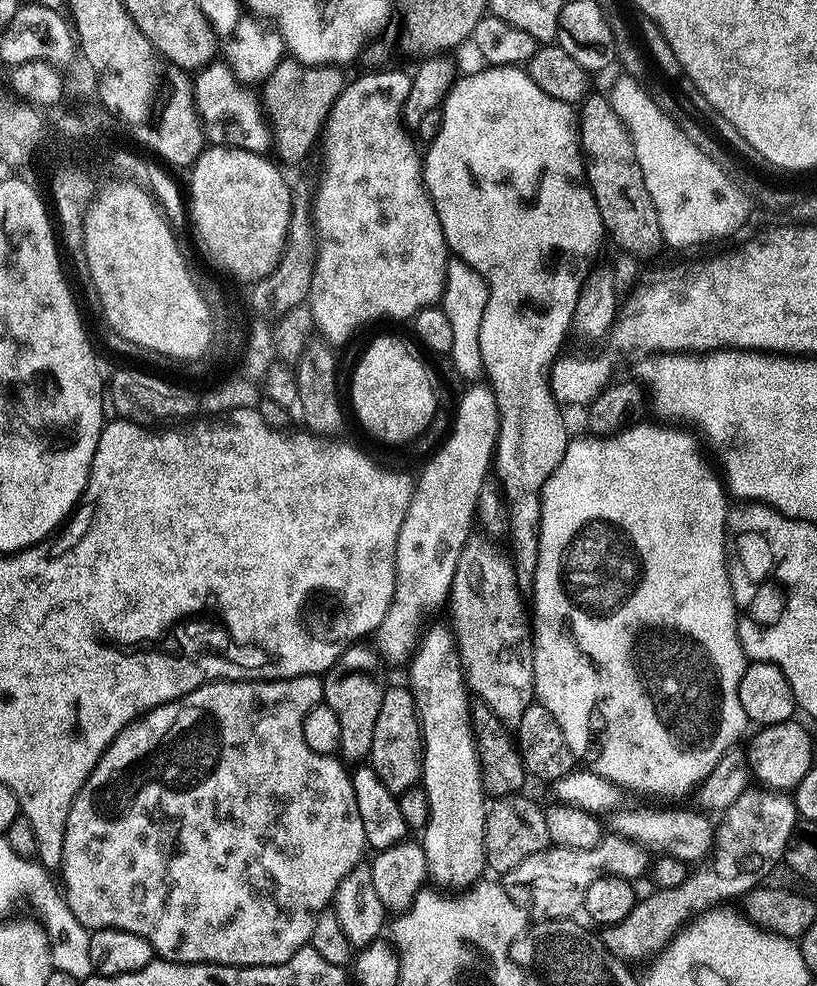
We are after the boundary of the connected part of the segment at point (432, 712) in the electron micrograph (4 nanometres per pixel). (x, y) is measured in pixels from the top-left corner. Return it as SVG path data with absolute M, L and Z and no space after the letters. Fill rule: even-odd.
M444 626L444 628L432 628L423 633L422 639L411 657L410 665L412 669L409 670L408 676L410 687L412 689L412 696L416 700L416 712L420 715L420 726L424 730L424 770L422 773L422 787L426 790L426 794L430 798L430 818L428 825L424 827L422 833L422 847L426 854L426 862L428 863L428 875L433 885L439 886L444 890L467 890L481 879L480 876L486 872L486 865L484 862L484 814L486 811L486 793L484 791L484 783L480 781L480 763L476 757L476 743L472 737L472 716L470 713L470 689L464 678L464 668L460 664L460 655L456 649L456 638L452 634L451 627Z

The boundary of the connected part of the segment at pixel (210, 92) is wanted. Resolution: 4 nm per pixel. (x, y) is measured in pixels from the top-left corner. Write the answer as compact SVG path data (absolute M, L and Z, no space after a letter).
M213 62L199 69L194 80L196 105L200 111L206 136L212 144L223 144L229 148L241 148L247 152L267 153L270 148L270 129L264 115L262 100L251 87L240 84L238 78L223 62Z

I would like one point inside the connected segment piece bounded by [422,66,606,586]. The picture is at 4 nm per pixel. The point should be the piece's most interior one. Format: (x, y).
(505, 172)

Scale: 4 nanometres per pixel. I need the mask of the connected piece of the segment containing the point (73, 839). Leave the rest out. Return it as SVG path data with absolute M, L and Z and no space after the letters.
M295 676L285 680L213 680L210 684L195 688L194 691L182 698L151 708L139 720L127 724L116 735L114 742L110 742L110 746L94 766L90 778L86 778L82 790L70 806L70 814L66 818L66 838L62 842L62 862L58 872L59 875L64 875L62 895L65 902L70 906L70 910L74 910L74 918L78 918L78 922L82 922L82 926L89 930L97 928L130 930L130 934L138 934L142 938L146 938L146 942L150 942L153 953L159 959L173 960L179 964L234 964L237 968L245 968L246 966L284 964L290 958L294 958L296 951L305 947L311 941L314 934L314 922L320 917L321 912L325 911L335 901L336 891L342 882L342 878L346 878L346 874L350 874L352 867L365 859L364 852L366 853L362 814L358 814L358 802L354 794L349 769L344 769L343 766L345 767L345 765L336 756L314 754L314 750L310 750L310 746L306 746L306 738L302 738L302 722L306 718L306 714L310 714L310 710L314 710L314 706L321 704L323 699L324 682L320 676Z

